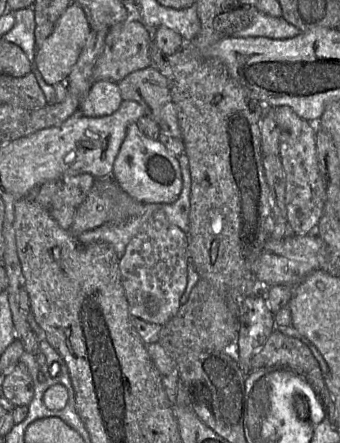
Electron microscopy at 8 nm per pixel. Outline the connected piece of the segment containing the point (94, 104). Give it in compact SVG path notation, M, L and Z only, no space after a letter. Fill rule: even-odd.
M101 80L94 82L82 99L78 112L87 117L100 117L114 113L122 103L118 84Z

